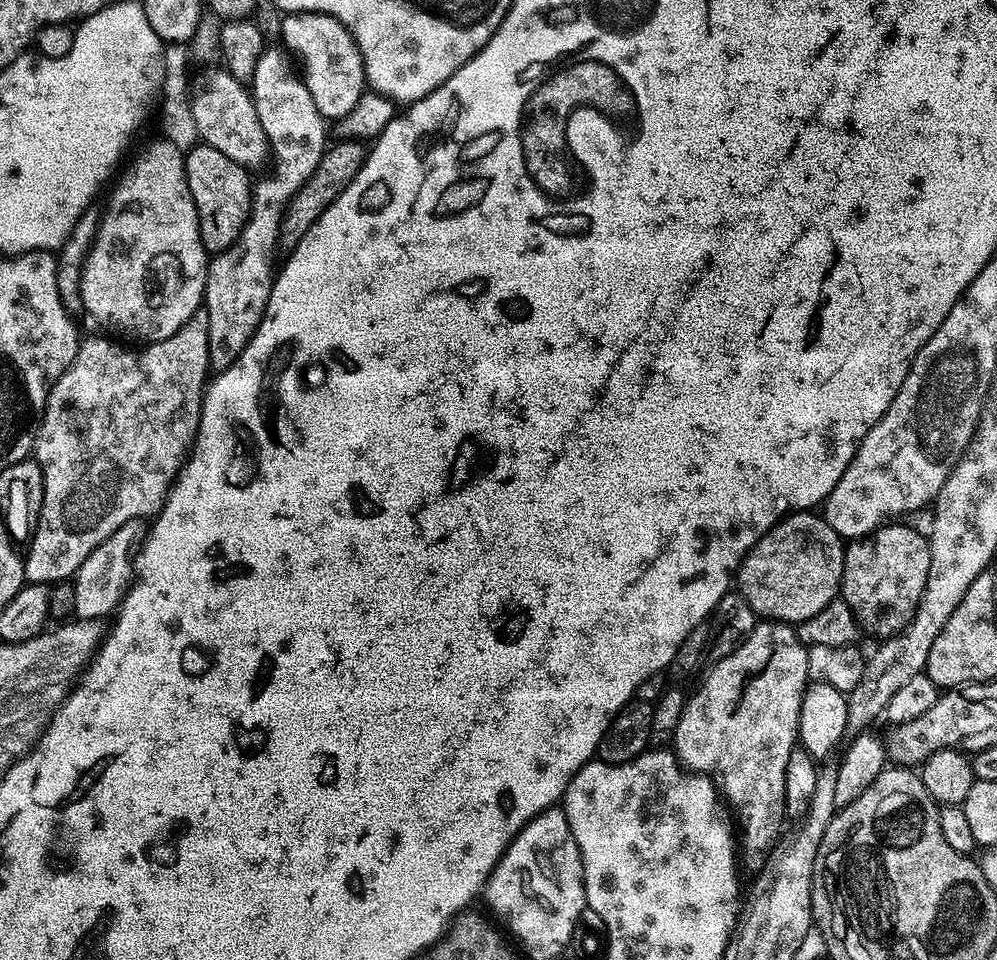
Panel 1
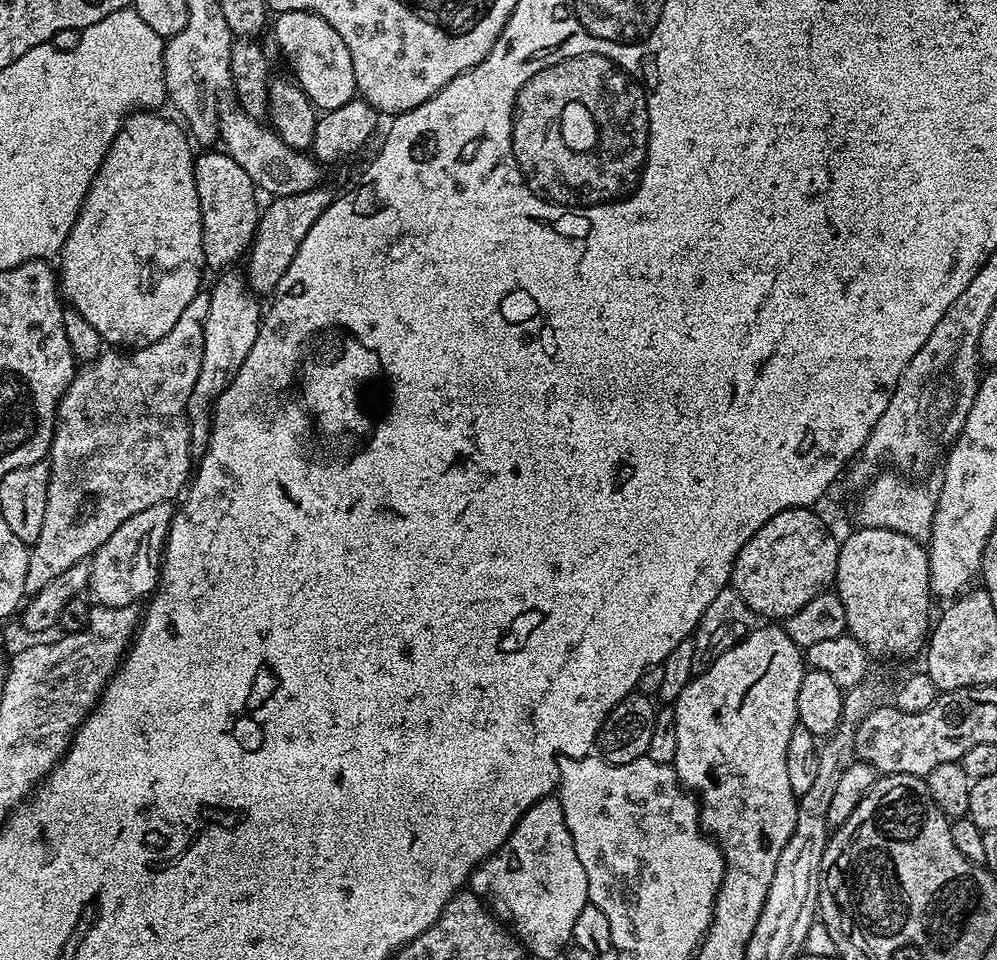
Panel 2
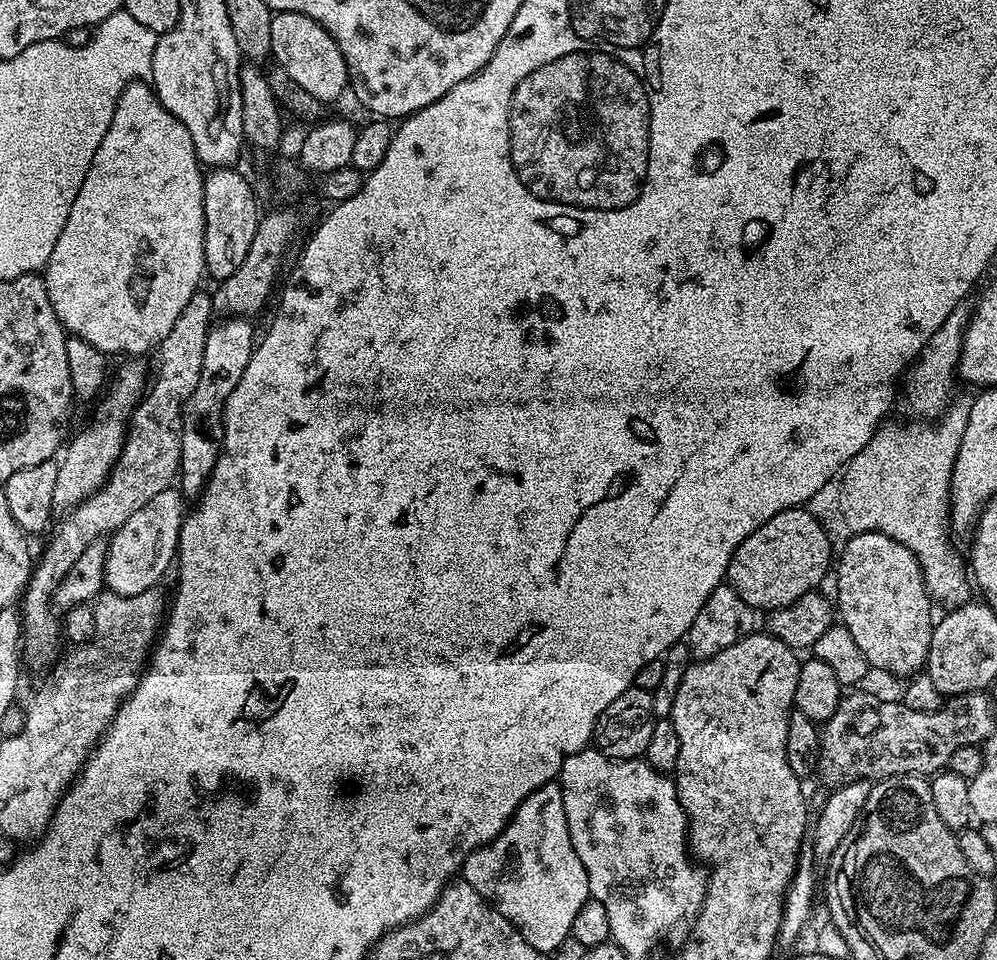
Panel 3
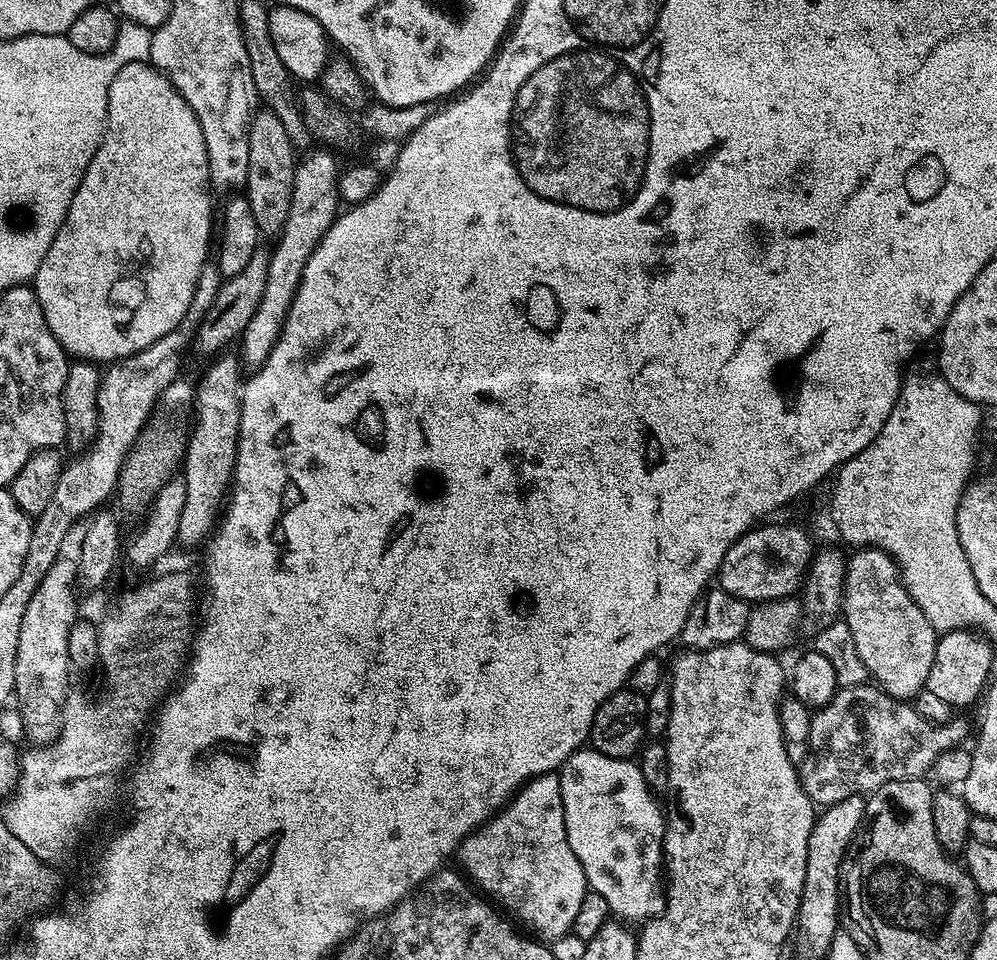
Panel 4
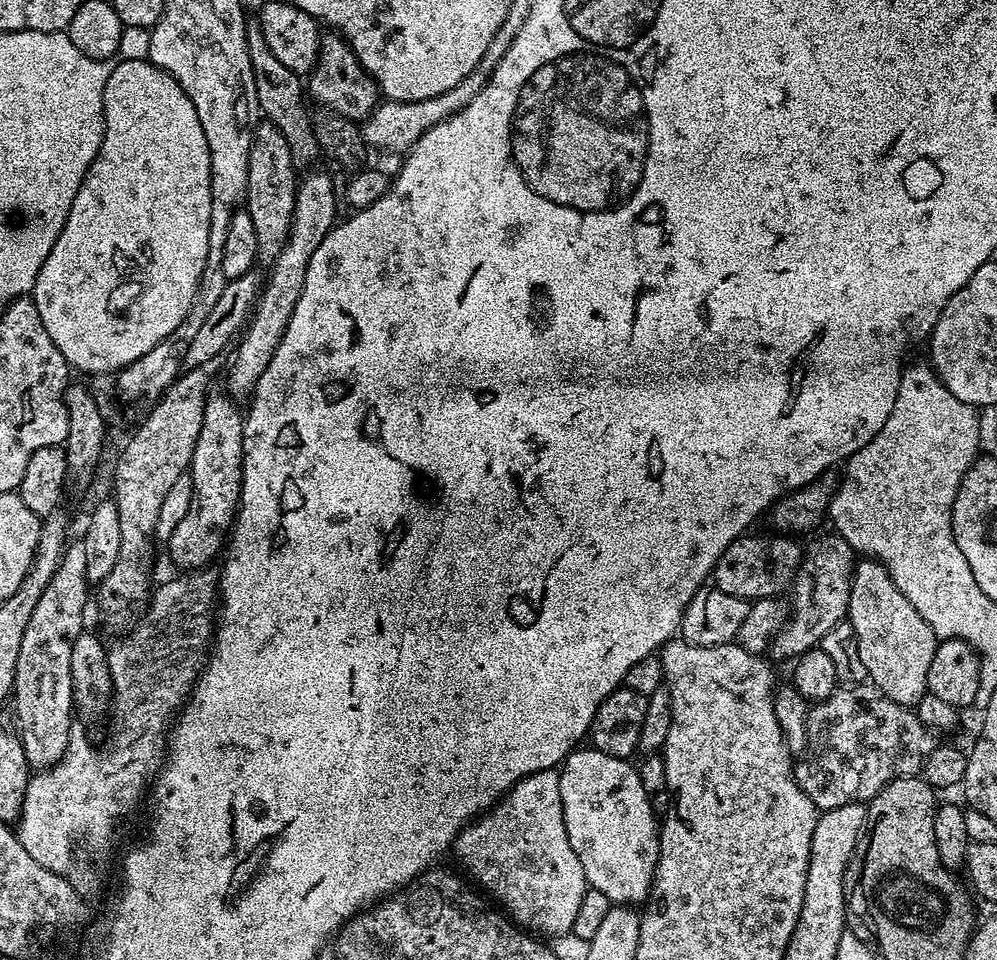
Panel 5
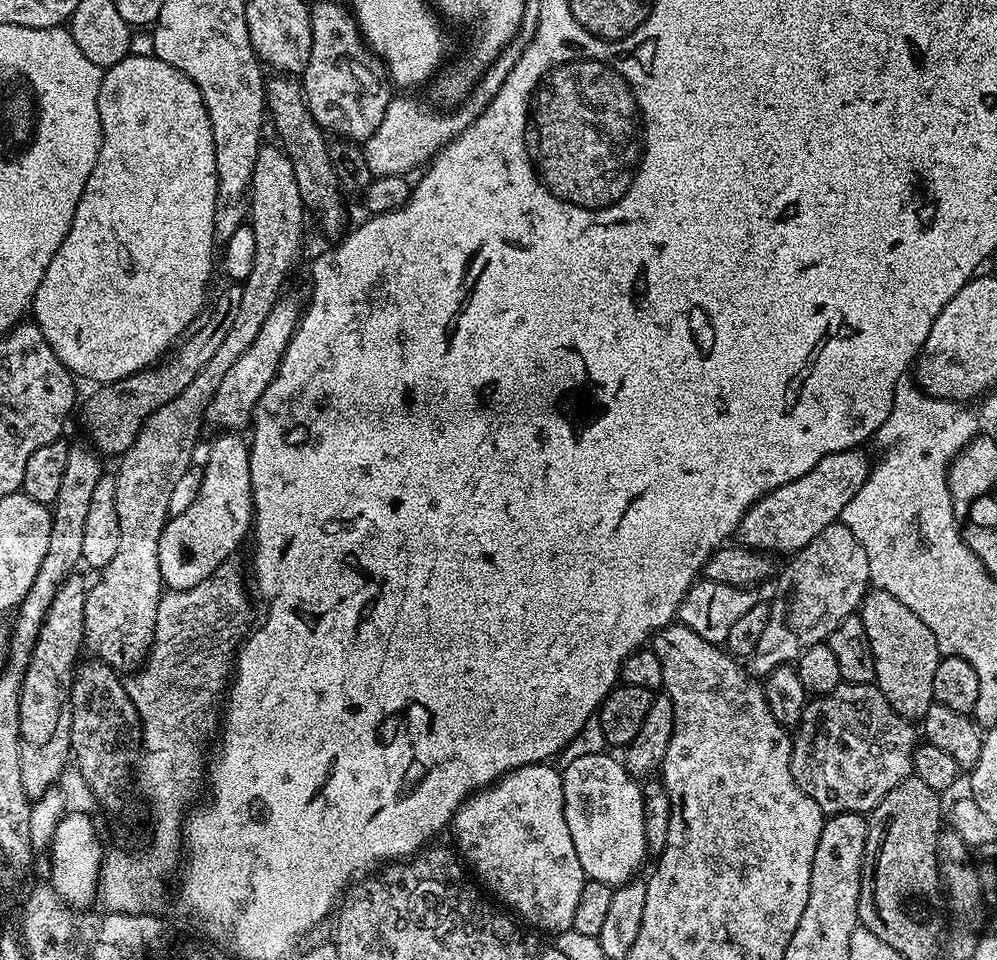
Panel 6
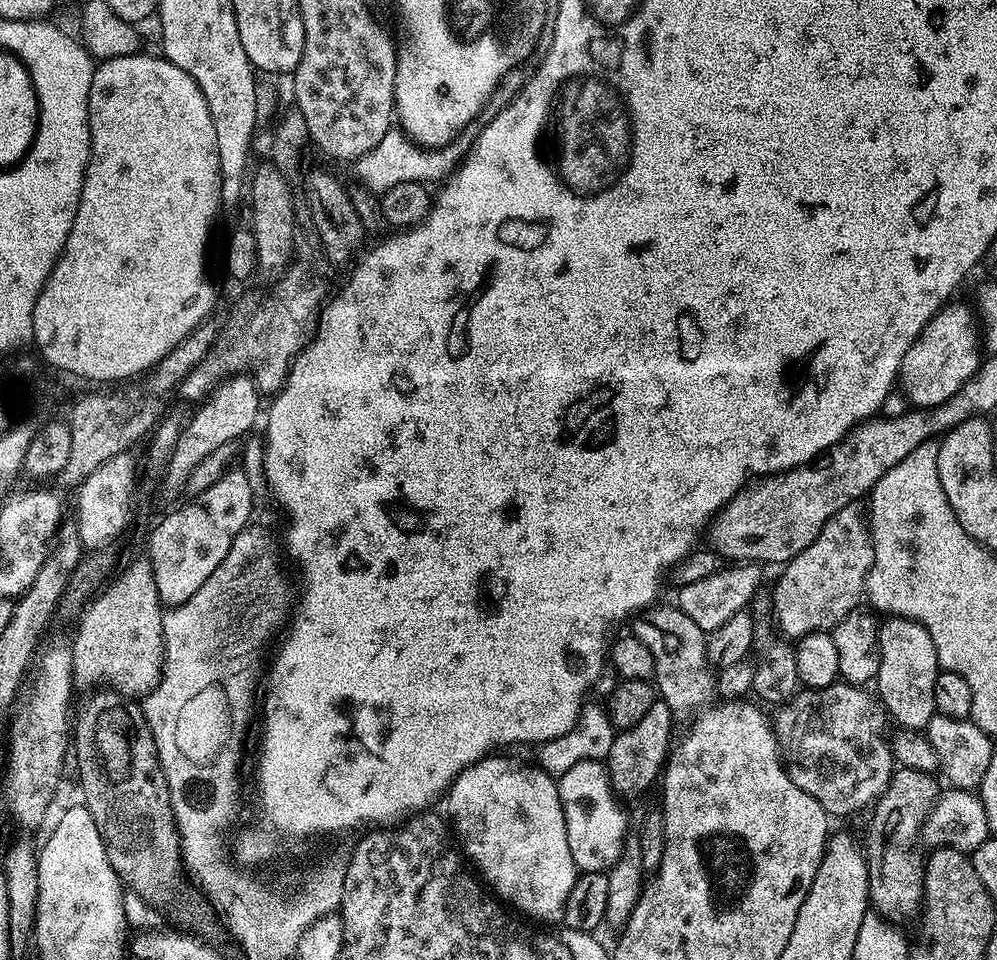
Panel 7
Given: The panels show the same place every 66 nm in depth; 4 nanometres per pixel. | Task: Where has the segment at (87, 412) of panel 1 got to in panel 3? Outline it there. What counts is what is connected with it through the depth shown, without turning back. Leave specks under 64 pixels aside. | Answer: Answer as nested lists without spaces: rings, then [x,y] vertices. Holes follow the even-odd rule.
[[[198,290],[190,298],[186,310],[174,322],[170,334],[160,341],[155,349],[156,373],[150,376],[150,387],[144,392],[142,399],[136,404],[130,419],[130,427],[127,429],[127,440],[121,450],[120,458],[113,466],[112,472],[107,480],[96,492],[90,494],[85,500],[71,511],[63,513],[59,517],[60,525],[51,529],[52,537],[48,540],[48,545],[44,548],[44,553],[38,556],[32,569],[32,574],[28,578],[28,584],[22,593],[24,600],[24,610],[22,609],[22,656],[32,668],[44,668],[56,663],[61,655],[60,640],[62,642],[62,624],[58,619],[58,613],[52,607],[52,595],[54,590],[58,590],[58,582],[66,578],[66,573],[70,571],[70,566],[78,562],[82,550],[90,546],[90,542],[107,537],[122,526],[130,514],[134,514],[139,507],[145,506],[154,494],[159,494],[162,490],[173,487],[180,471],[180,435],[184,430],[184,401],[198,386],[198,374],[202,374],[202,354],[206,354],[206,338],[208,329],[214,323],[214,309],[212,307],[212,297],[204,290]]]

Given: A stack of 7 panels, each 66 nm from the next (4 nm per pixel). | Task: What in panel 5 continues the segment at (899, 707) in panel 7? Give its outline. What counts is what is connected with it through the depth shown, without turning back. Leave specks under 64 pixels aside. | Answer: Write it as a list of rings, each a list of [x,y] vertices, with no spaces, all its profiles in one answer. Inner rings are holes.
[[[864,558],[855,565],[846,620],[854,626],[860,661],[872,687],[896,704],[915,706],[928,692],[930,662],[934,662],[938,637],[926,618],[906,602],[906,594],[894,586],[879,560]]]

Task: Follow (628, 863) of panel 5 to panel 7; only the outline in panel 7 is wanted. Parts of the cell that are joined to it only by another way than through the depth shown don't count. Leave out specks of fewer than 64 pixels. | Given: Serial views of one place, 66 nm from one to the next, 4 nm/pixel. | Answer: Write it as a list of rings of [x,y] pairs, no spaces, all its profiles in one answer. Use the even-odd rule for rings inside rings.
[[[582,760],[576,766],[558,777],[560,785],[560,801],[566,818],[566,842],[570,842],[570,854],[574,854],[574,862],[580,872],[603,872],[615,868],[620,863],[621,856],[626,851],[624,839],[629,839],[628,816],[619,804],[617,793],[612,786],[612,779],[608,776],[608,769],[599,760]]]

